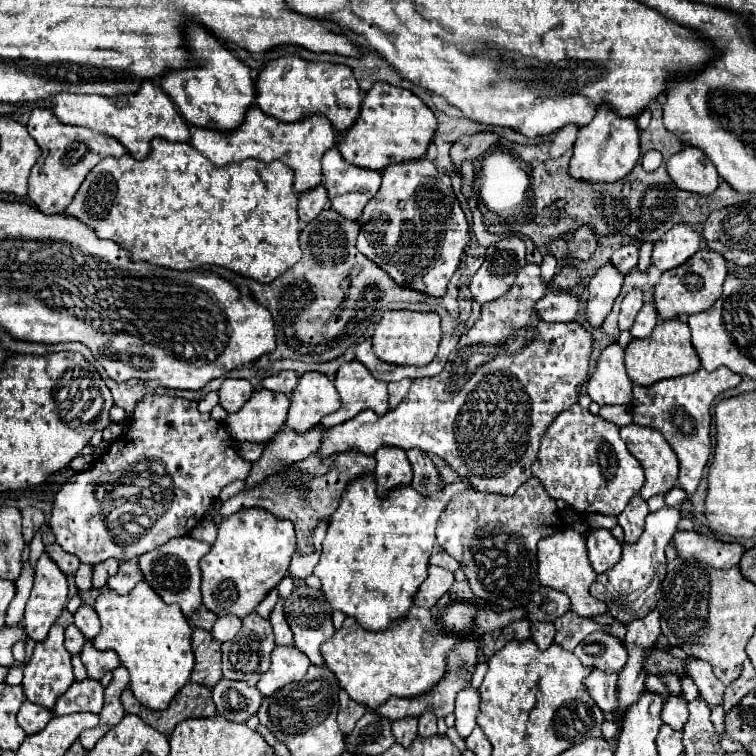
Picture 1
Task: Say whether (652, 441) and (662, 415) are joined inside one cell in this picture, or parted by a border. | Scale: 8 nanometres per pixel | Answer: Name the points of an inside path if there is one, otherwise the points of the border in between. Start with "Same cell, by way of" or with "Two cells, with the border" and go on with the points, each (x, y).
Two cells, with the border (633, 423), (656, 428), (668, 441), (668, 444), (670, 444), (679, 460), (679, 476), (677, 477), (676, 487)

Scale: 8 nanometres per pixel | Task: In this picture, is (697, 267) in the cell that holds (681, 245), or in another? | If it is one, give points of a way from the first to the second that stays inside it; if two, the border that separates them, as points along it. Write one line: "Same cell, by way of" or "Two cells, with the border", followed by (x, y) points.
Two cells, with the border (663, 273), (672, 271), (674, 268), (687, 263), (701, 249)

